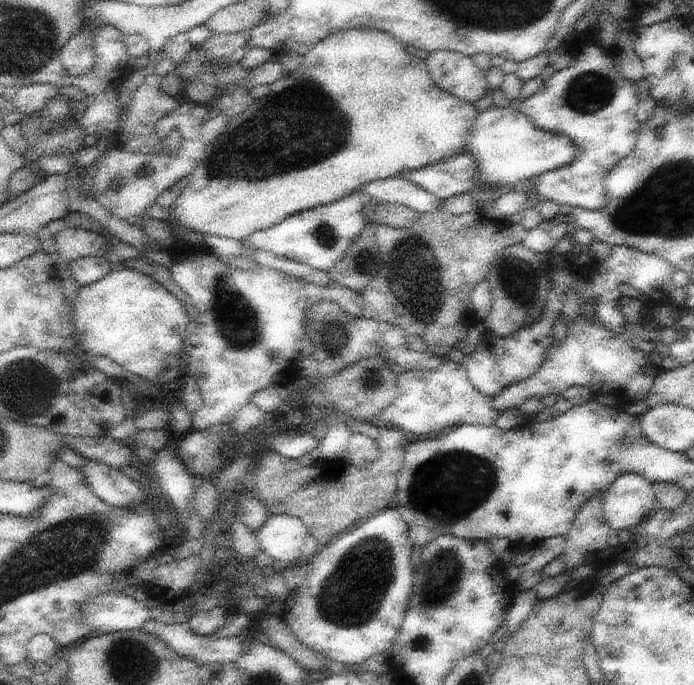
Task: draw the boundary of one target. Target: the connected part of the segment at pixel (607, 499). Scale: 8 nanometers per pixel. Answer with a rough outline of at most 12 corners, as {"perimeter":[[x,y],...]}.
{"perimeter":[[633,472],[604,493],[604,518],[617,531],[643,525],[654,485]]}

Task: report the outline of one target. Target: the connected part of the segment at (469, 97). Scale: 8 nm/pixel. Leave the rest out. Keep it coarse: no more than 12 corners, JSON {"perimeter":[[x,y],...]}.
{"perimeter":[[443,50],[425,60],[442,90],[470,104],[490,94],[471,56]]}

